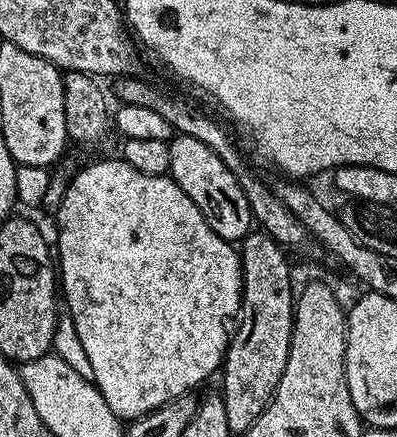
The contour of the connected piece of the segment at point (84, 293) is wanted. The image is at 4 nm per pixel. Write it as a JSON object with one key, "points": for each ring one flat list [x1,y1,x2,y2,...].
{"points":[[122,158,103,159,100,163,91,163,84,171,79,171,66,184,63,200,57,212,59,218,59,255,57,251,57,271,61,276,61,295,67,298,67,307,71,310,71,323,75,326,75,335,79,338,79,347,91,366,90,378,98,387,101,397,113,409,120,420,134,421,141,416,155,411,169,401,179,399,188,394,202,379,218,372,223,366,223,356,227,353,229,324,239,314,239,304,243,298,243,268,241,255,235,251,228,240,222,239,205,221,201,209,185,197,185,193,174,179,167,175,161,177,145,177,137,173]]}

